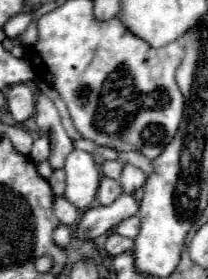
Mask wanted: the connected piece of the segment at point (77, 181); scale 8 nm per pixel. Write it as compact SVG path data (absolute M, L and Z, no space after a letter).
M74 149L66 157L64 173L66 173L64 197L68 197L68 201L78 209L88 209L90 203L96 199L96 191L100 185L100 171L94 163L92 153Z

